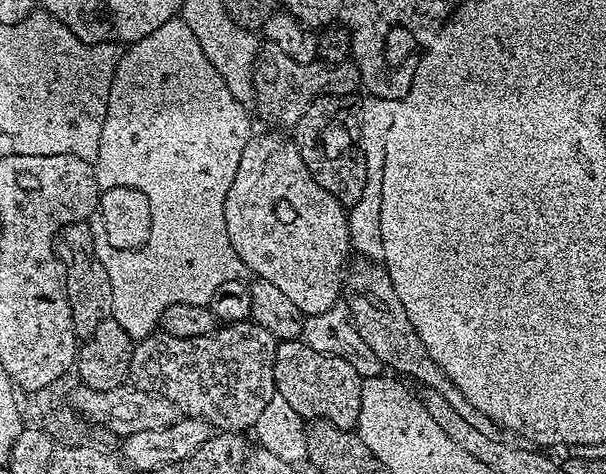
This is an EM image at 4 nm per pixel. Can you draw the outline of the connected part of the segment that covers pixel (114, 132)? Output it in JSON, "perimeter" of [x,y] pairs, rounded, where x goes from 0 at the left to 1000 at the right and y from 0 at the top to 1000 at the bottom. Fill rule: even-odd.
{"perimeter":[[[287,38],[269,46],[262,63],[243,72],[243,80],[229,80],[229,89],[211,95],[201,108],[200,127],[183,173],[180,213],[177,215],[177,249],[170,257],[170,283],[163,291],[163,333],[158,342],[160,382],[167,395],[168,411],[163,432],[165,462],[201,464],[206,470],[206,489],[213,498],[185,498],[170,475],[155,470],[153,483],[153,534],[170,553],[170,570],[177,570],[177,586],[183,586],[183,620],[186,622],[185,675],[203,688],[208,705],[221,722],[231,722],[248,707],[264,686],[269,654],[276,646],[290,641],[343,641],[348,620],[368,603],[368,595],[399,589],[406,580],[404,555],[388,536],[388,519],[381,519],[381,502],[375,502],[375,468],[368,460],[368,426],[375,426],[375,401],[381,401],[381,384],[388,384],[388,367],[394,367],[394,342],[401,335],[401,308],[421,285],[421,268],[411,255],[413,230],[398,219],[375,190],[375,173],[361,165],[361,148],[335,114],[335,97],[328,97],[328,80],[315,72],[315,55],[297,38]],[[180,405],[193,405],[180,416]],[[233,422],[239,439],[231,439]]]}

